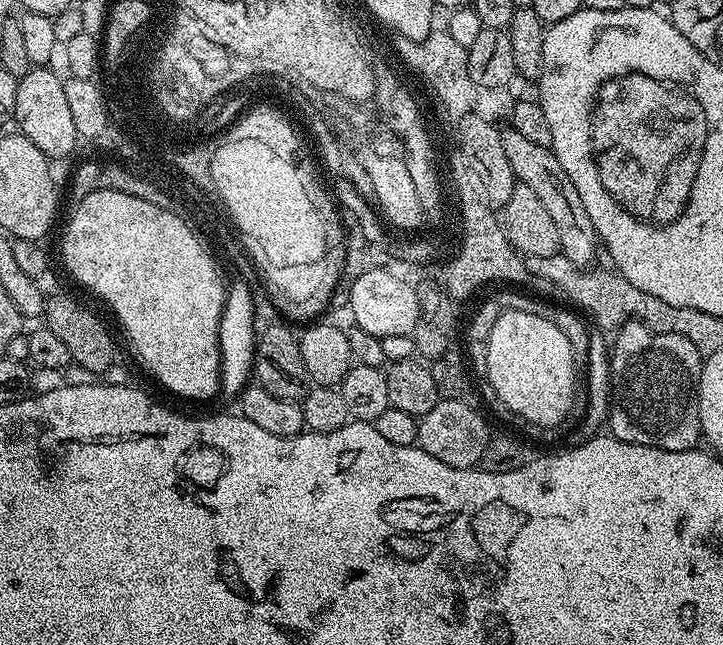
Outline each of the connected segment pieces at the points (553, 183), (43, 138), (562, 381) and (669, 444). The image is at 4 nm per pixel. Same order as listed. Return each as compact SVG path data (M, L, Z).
M511 130L505 131L502 135L502 150L506 150L506 159L510 161L510 170L516 175L517 181L530 186L530 190L538 194L538 199L542 202L542 206L546 206L551 220L554 221L554 226L558 226L559 253L568 258L573 267L591 269L597 263L595 262L596 248L598 252L598 237L594 230L594 222L590 222L590 214L586 214L586 206L582 206L582 198L578 194L578 189L574 187L574 182L570 182L570 174L562 170L562 162L558 162L551 148L534 146L534 142L530 142L524 135Z
M32 66L28 73L17 79L18 102L14 124L19 135L25 136L49 161L57 162L63 156L68 156L76 148L78 137L74 126L74 114L70 114L70 105L66 102L64 80L52 73L48 66Z
M514 311L504 312L494 322L488 339L488 381L498 394L500 404L508 407L514 415L544 428L558 423L572 408L576 380L578 374L572 365L570 342L566 342L566 334L562 334L554 322L546 322L546 318L538 314Z
M630 319L615 333L615 350L608 357L609 378L611 380L610 399L606 428L615 440L638 446L650 446L658 450L687 452L701 443L700 426L700 372L702 354L690 338L673 332L657 331L656 336L644 336L648 332L647 323Z

